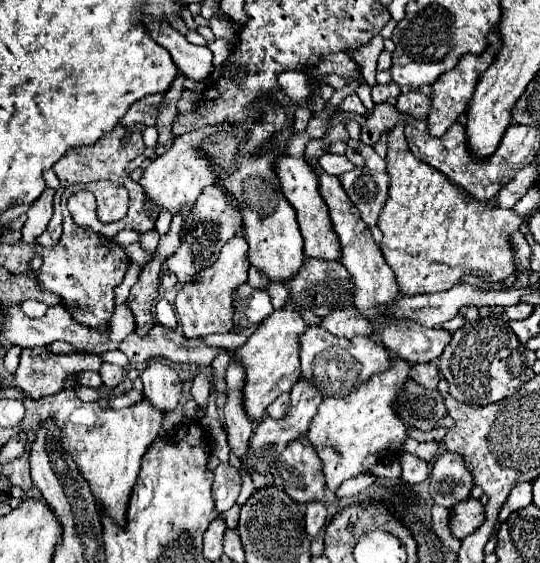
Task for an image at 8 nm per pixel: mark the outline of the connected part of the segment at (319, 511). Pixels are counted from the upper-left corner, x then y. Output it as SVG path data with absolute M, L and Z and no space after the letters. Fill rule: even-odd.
M309 502L307 510L305 510L305 530L309 536L319 536L319 532L323 530L327 520L327 508L323 506L323 502Z

